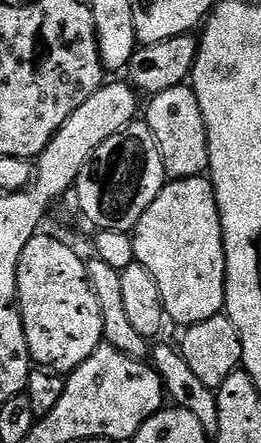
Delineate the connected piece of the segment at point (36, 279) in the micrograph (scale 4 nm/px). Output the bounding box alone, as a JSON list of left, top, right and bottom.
[17,232,103,372]

